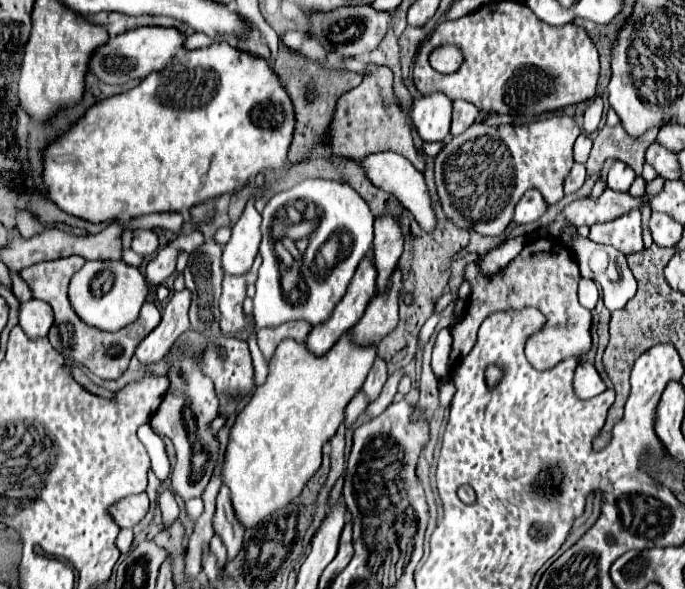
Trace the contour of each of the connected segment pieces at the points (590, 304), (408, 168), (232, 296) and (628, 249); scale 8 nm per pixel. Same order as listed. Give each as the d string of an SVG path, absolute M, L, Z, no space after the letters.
M582 279L580 281L580 289L578 289L578 299L580 305L586 309L594 309L598 303L598 289L594 283L590 283L590 279Z
M384 151L384 153L372 153L364 159L358 159L358 165L362 167L366 179L374 187L396 197L400 201L400 205L414 215L414 219L422 231L432 233L436 229L436 213L432 209L432 201L430 201L430 195L428 195L428 189L424 183L424 175L420 171L414 171L414 165L408 159L402 159L402 155L394 155L392 151Z
M260 255L256 257L256 261L248 273L238 275L238 277L225 273L219 301L220 329L224 333L244 329L248 325L248 319L242 313L242 301L246 299L246 287L256 281L258 267L260 267Z
M634 209L610 223L600 223L590 227L588 239L594 243L604 243L618 247L624 255L638 253L644 249L642 243L642 225L640 225L640 211Z

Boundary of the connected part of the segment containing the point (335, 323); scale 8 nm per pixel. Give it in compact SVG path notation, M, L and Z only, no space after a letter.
M364 257L340 305L324 323L316 325L310 331L306 341L308 351L314 355L324 355L326 351L330 351L330 347L340 339L340 335L360 321L366 305L374 295L376 295L376 267L370 257Z

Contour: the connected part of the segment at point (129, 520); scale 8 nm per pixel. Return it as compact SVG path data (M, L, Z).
M142 493L142 495L132 495L132 497L126 497L118 503L114 503L108 513L110 517L114 519L114 523L120 527L120 529L126 529L126 527L134 527L148 511L148 495Z

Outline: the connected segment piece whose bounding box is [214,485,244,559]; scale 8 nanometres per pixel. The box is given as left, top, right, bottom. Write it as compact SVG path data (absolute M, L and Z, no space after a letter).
M222 485L220 493L218 493L218 501L216 501L216 515L214 515L214 531L220 535L220 539L226 543L228 549L228 559L234 559L234 555L240 551L242 547L242 535L244 535L244 527L238 521L234 509L232 509L232 501L230 501L230 489L226 485Z

